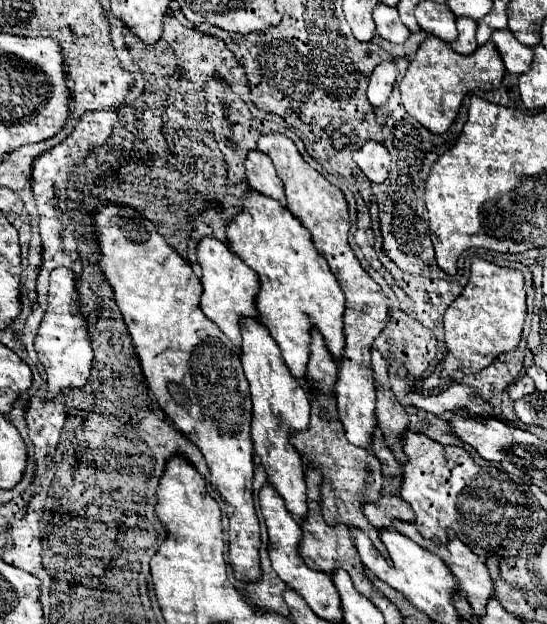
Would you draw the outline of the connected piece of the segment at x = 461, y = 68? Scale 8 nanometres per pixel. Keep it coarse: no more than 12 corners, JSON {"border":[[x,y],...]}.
{"border":[[427,36],[399,84],[405,110],[433,134],[465,94],[499,88],[491,42],[469,56]]}

